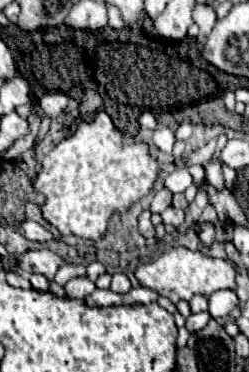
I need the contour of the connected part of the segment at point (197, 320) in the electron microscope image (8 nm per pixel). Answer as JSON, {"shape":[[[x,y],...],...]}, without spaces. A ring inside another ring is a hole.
{"shape":[[[201,311],[201,313],[191,313],[189,317],[187,317],[187,331],[189,333],[195,333],[195,331],[199,331],[199,329],[203,329],[207,323],[209,323],[209,319],[211,319],[211,315],[207,313],[207,311]]]}

